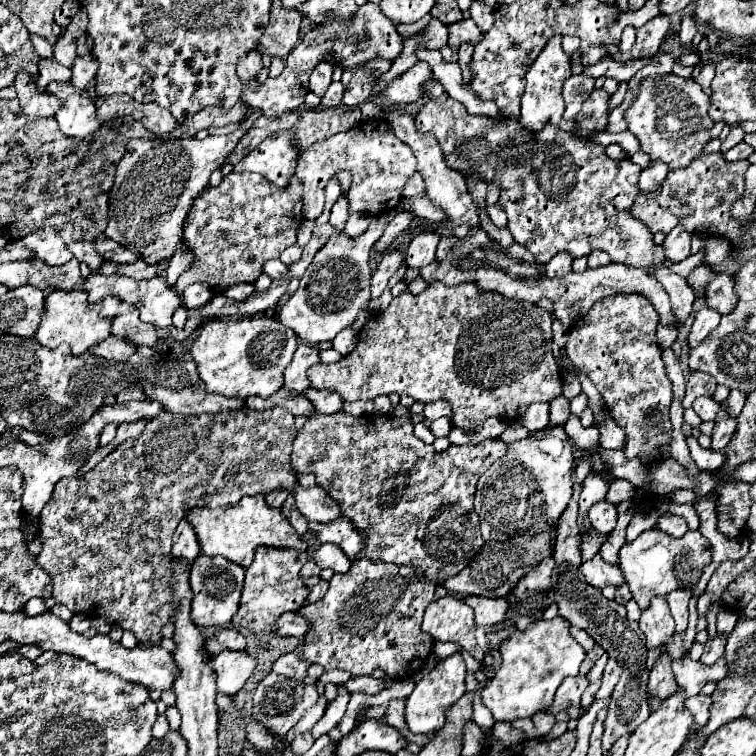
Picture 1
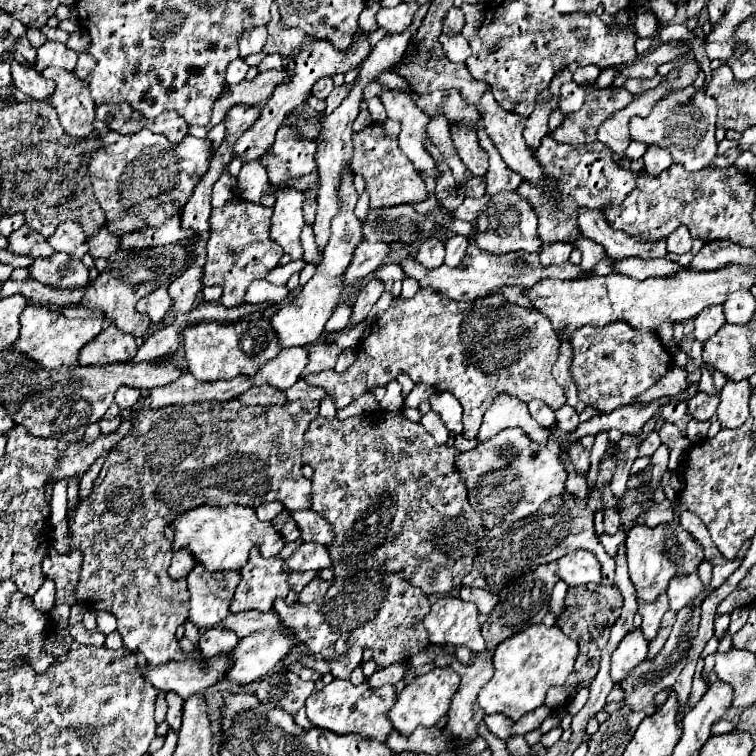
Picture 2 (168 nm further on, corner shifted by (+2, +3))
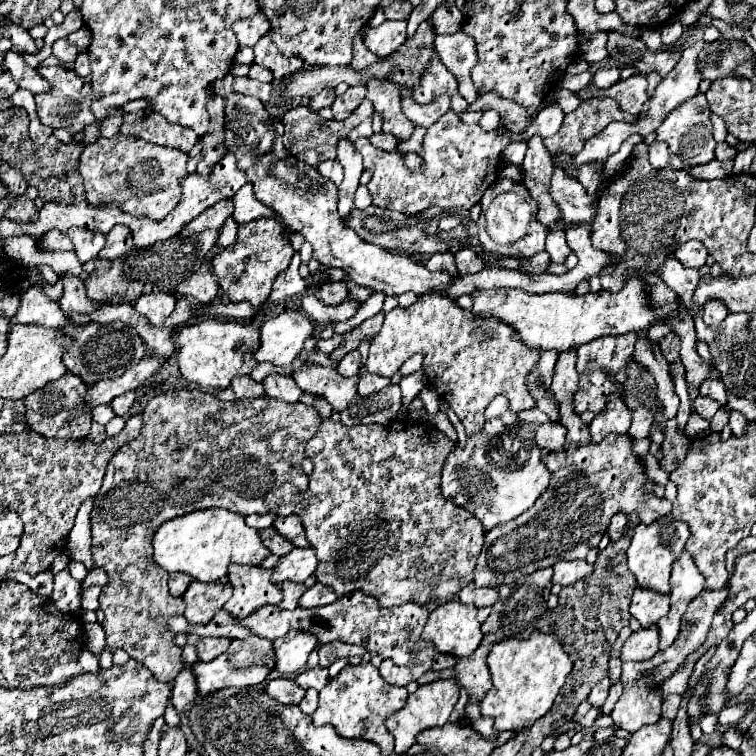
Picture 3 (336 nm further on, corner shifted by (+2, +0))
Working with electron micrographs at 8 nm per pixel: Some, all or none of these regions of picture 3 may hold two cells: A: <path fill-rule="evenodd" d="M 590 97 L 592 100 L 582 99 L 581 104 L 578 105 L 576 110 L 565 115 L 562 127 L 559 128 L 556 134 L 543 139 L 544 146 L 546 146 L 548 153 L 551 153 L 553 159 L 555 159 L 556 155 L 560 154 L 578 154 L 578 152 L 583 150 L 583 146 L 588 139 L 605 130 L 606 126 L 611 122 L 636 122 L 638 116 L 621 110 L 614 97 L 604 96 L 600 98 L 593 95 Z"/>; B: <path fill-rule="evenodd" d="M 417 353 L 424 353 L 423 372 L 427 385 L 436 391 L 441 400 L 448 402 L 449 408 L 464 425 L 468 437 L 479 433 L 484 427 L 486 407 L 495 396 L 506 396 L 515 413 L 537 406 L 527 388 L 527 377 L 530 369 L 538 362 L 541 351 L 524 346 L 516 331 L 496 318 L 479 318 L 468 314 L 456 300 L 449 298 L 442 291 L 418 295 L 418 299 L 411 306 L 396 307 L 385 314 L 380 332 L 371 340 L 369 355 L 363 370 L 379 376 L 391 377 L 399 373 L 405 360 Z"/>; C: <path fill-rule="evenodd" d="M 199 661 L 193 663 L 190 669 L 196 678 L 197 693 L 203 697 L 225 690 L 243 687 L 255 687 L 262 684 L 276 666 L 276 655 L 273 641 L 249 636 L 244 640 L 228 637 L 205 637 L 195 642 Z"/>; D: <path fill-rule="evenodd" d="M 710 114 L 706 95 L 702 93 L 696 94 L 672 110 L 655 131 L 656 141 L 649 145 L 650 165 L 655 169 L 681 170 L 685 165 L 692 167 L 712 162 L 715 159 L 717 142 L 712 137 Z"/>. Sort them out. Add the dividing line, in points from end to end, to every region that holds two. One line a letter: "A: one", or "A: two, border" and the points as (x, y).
A: one
B: one
C: two, border (232, 639), (222, 653), (210, 660), (199, 661)
D: two, border (656, 141), (662, 141), (685, 164)

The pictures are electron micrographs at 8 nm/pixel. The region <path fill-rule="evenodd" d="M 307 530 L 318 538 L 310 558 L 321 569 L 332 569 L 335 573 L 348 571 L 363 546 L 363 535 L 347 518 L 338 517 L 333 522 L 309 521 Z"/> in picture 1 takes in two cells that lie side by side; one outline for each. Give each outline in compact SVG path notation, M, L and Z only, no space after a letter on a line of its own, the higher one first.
M338 517L333 522L309 521L307 530L316 534L318 544L336 545L350 561L355 561L363 546L363 535L358 533L347 518Z
M331 543L316 545L310 558L321 569L332 569L335 573L344 573L352 566L352 561L347 558L346 554Z

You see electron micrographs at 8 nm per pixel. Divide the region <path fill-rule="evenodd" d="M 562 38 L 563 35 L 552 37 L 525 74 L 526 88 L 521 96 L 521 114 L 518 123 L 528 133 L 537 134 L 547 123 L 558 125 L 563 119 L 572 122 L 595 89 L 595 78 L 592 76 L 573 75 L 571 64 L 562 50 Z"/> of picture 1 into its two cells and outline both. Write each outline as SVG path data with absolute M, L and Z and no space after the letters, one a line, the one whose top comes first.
M563 35L552 37L525 74L526 88L521 96L521 114L518 123L528 133L537 134L545 124L558 125L563 120L565 105L564 99L562 99L562 86L568 78L571 78L573 72L570 62L562 50L562 38Z
M571 75L562 86L562 99L564 99L565 110L564 120L573 121L573 118L580 112L584 102L594 91L595 78L592 76Z

